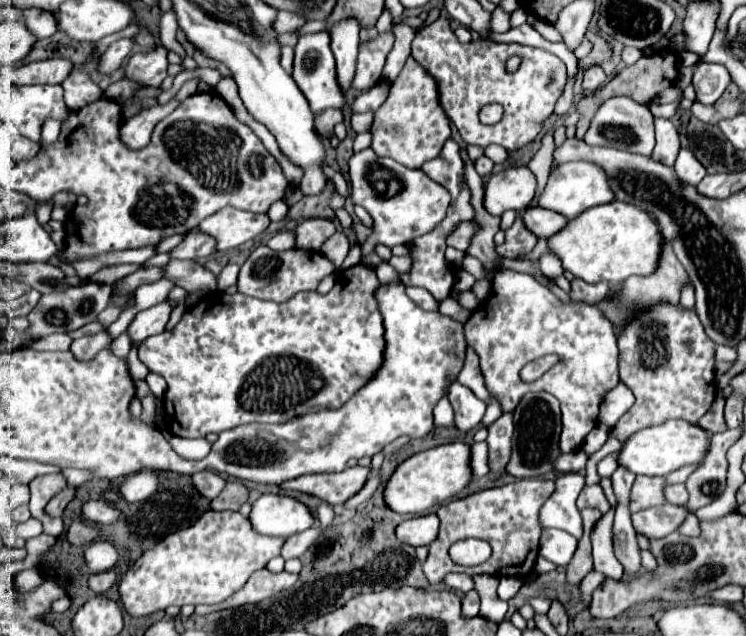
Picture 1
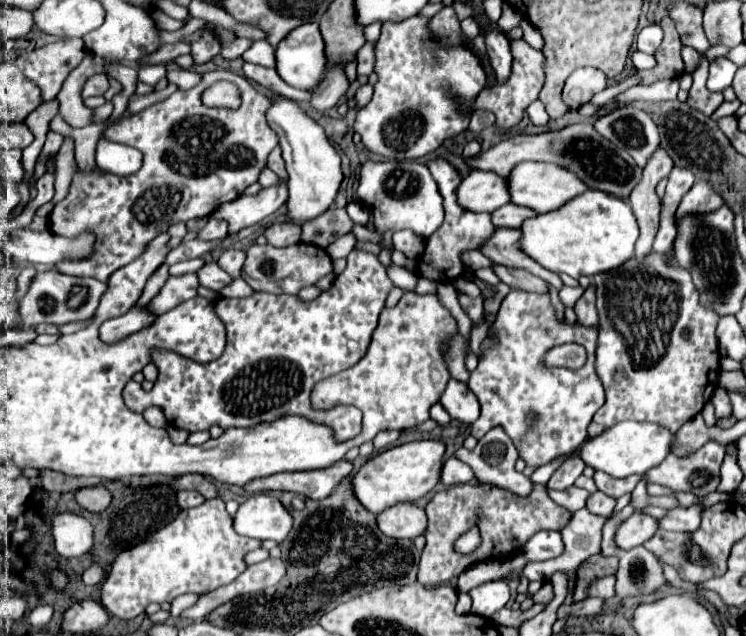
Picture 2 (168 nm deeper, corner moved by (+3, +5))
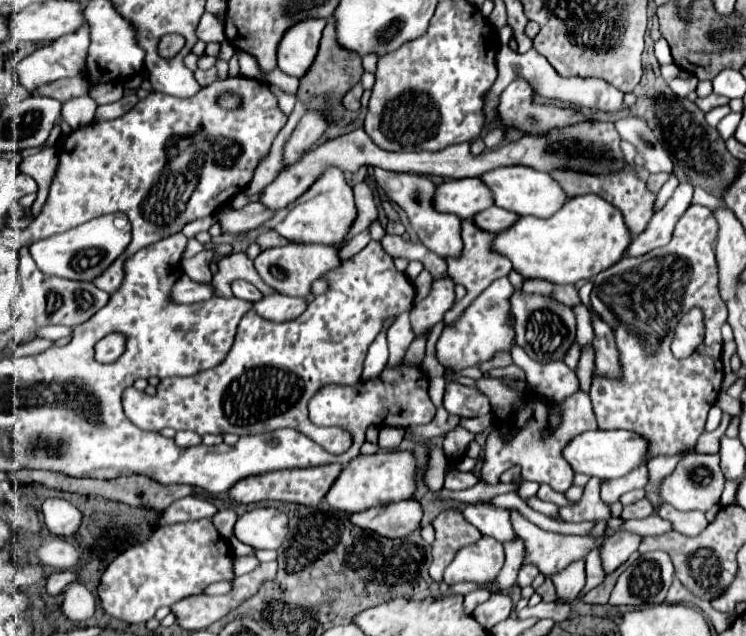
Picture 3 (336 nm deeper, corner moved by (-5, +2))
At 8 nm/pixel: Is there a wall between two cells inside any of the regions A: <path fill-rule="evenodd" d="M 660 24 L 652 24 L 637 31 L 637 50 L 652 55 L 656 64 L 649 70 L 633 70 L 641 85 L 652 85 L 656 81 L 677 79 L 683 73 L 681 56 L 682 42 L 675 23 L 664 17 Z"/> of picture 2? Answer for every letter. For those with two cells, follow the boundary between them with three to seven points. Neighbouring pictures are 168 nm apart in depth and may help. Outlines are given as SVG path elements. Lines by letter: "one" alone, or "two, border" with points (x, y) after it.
A: two, border (660, 24), (663, 35), (654, 54)

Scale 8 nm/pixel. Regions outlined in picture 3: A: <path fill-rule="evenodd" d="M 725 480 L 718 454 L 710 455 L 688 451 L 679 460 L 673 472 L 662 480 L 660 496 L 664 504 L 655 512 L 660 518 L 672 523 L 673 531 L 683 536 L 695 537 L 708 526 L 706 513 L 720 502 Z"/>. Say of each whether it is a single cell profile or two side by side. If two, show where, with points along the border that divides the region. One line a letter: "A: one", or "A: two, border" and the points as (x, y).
A: two, border (664, 503), (669, 503), (682, 511), (697, 510), (705, 513)

